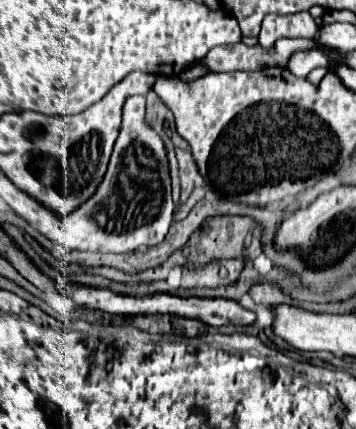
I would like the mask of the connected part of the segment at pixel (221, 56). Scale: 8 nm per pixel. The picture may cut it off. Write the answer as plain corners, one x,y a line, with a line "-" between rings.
279,38
273,50
261,50
261,46
247,46
235,42
233,46
217,46
205,58
203,64
209,72
235,72
235,70
263,70
271,66
285,66
289,54
297,50
309,50
309,46
319,46
317,40
307,38

